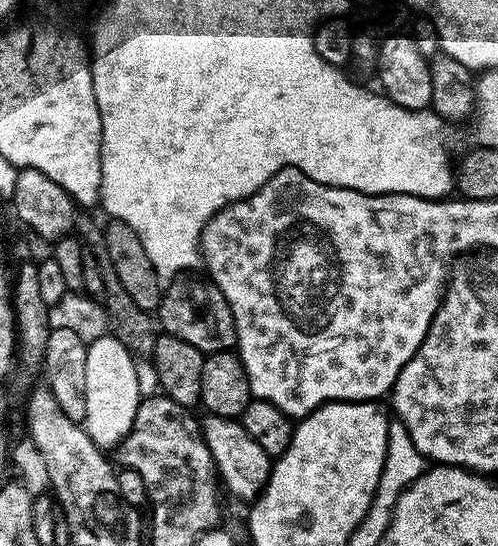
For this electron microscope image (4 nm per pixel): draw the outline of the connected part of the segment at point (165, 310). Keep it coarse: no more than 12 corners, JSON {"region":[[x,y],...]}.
{"region":[[181,276],[154,311],[159,329],[208,354],[236,344],[218,287]]}

